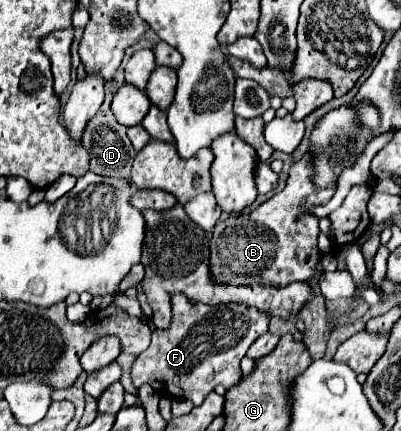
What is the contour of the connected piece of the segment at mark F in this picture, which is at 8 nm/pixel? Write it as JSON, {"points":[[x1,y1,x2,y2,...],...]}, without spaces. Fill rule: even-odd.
{"points":[[176,294,172,298,172,324,166,330,152,332,152,344,142,352,134,366,132,366,132,380,136,386,150,384,162,396,184,396,198,406,214,388,222,385,226,390,236,385,240,380,240,360,244,358,246,350,252,346,256,338,268,332,268,316,256,312,256,308,248,308,244,304,220,304,220,306,206,306,200,302,190,302,186,296]]}

